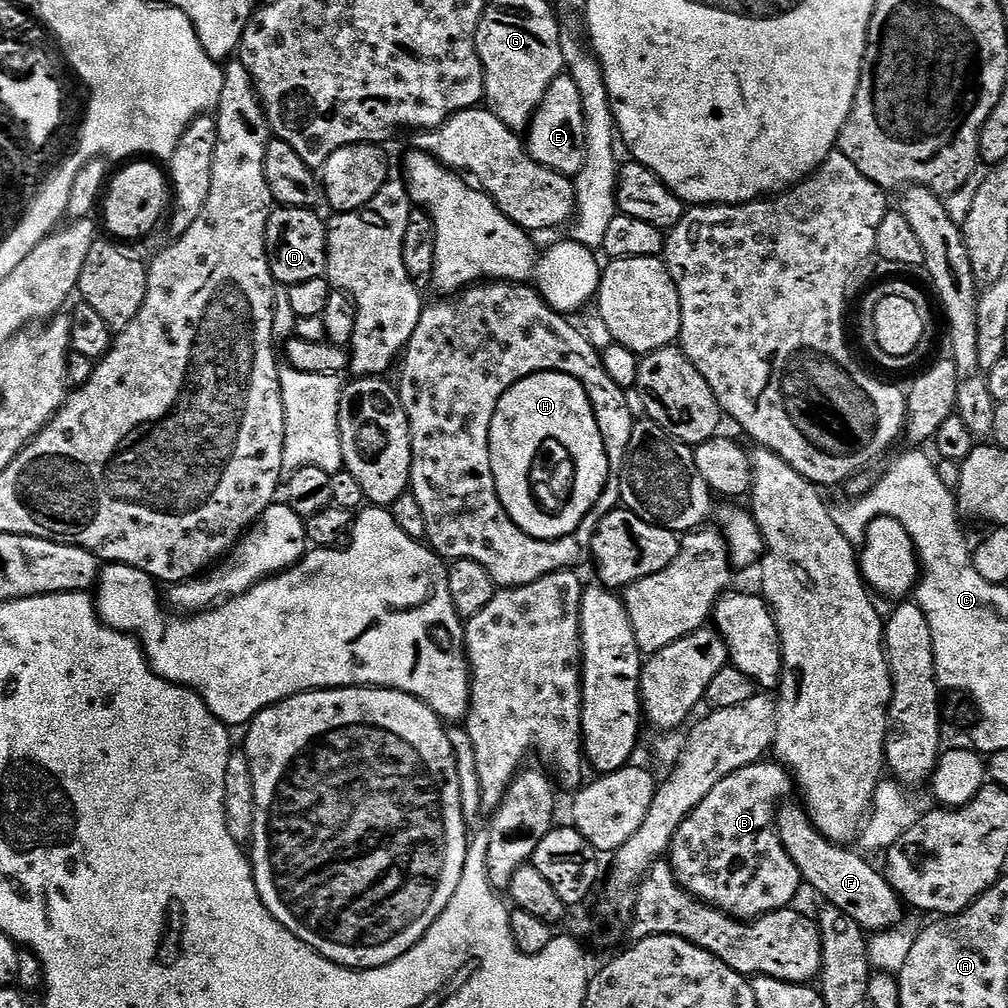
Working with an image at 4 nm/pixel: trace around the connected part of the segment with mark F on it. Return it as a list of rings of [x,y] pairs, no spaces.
[[[792,802],[781,803],[777,811],[776,833],[786,854],[790,854],[794,866],[798,866],[801,881],[807,887],[809,884],[821,896],[821,901],[838,906],[842,914],[850,914],[865,933],[886,932],[897,927],[903,921],[900,919],[906,913],[906,905],[890,886],[887,875],[881,869],[879,872],[867,855],[851,852],[851,847],[836,844],[823,836],[799,803],[788,803]]]

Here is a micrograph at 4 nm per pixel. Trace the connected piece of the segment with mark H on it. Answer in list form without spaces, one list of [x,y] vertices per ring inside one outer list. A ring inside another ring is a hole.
[[[539,372],[530,375],[511,387],[502,396],[490,428],[490,464],[494,475],[495,489],[503,508],[509,514],[511,520],[523,532],[530,537],[535,536],[565,536],[567,531],[576,528],[576,520],[588,512],[588,504],[596,500],[596,492],[600,492],[600,484],[604,484],[604,455],[608,451],[602,442],[602,430],[598,430],[598,418],[594,418],[594,406],[590,406],[590,398],[586,390],[572,376],[561,372]],[[544,436],[560,436],[568,448],[572,448],[572,456],[576,456],[576,464],[580,464],[580,484],[576,484],[576,500],[572,500],[572,508],[568,508],[568,521],[548,520],[546,516],[534,514],[535,505],[532,497],[528,496],[528,460],[532,460],[532,452],[536,450],[536,444]]]

